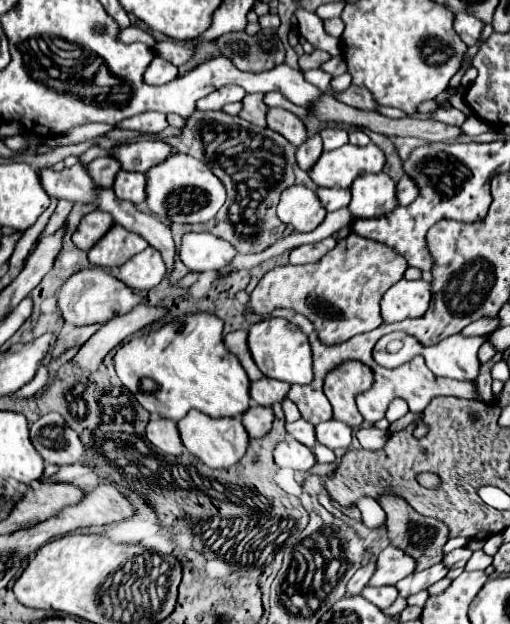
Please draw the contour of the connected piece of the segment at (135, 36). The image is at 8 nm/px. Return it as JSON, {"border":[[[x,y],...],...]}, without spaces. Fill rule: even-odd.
{"border":[[[129,26],[129,28],[125,28],[125,30],[119,34],[119,40],[125,42],[125,44],[129,44],[129,42],[143,42],[143,44],[147,44],[149,48],[153,48],[153,46],[157,44],[157,40],[155,40],[147,30],[141,30],[139,26]]]}

